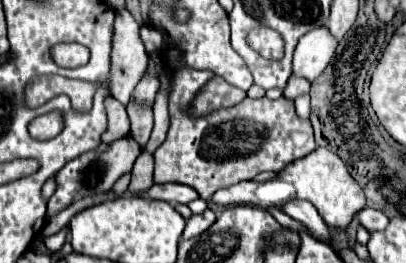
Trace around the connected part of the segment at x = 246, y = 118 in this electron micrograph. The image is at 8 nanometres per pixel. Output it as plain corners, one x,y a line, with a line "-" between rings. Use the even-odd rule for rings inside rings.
177,70
175,84
169,98
171,128
167,140
155,150
155,174
157,184
179,182
199,192
203,200
209,200
219,188
227,188
241,180
253,180
259,172
281,172
287,164
317,148
313,140
311,122
301,120
295,114
295,106
287,98
279,100
251,100
231,108
219,108
205,116
191,116
191,100
213,78
213,72
205,70

